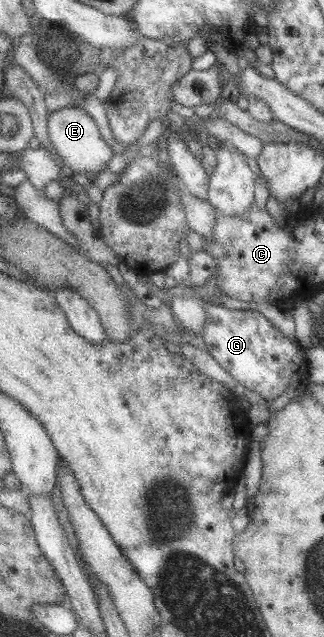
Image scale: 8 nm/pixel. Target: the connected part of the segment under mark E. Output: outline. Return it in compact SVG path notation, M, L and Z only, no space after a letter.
M72 107L51 113L50 133L67 166L74 171L75 177L82 180L89 172L106 170L107 162L114 155L109 144L101 136L95 120L83 109Z

